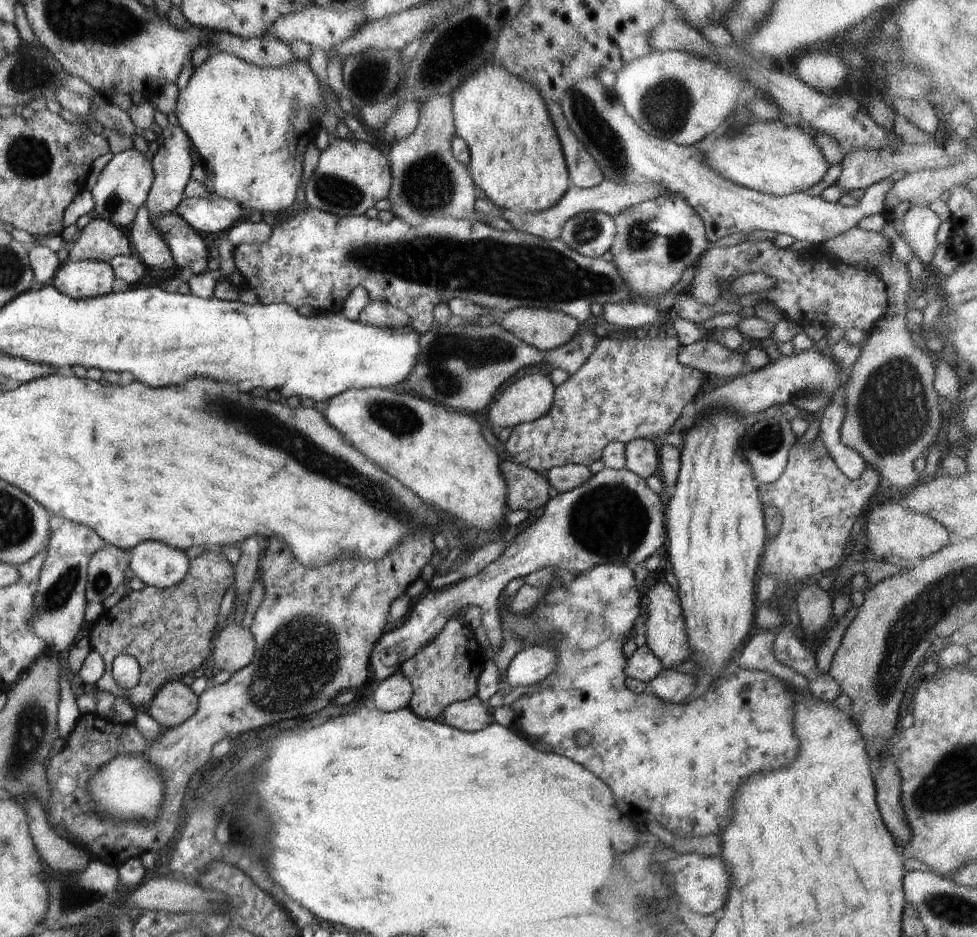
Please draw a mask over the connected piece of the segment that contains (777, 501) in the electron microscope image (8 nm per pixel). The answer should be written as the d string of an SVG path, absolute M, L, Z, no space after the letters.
M798 438L795 445L789 452L786 470L782 476L772 484L758 484L759 499L764 505L776 505L780 510L783 523L781 524L782 530L766 542L764 548L764 556L762 556L762 570L766 574L776 574L777 576L777 589L774 597L776 605L783 606L783 587L786 584L793 584L796 588L810 576L818 574L818 572L826 572L832 570L834 566L839 567L842 560L847 556L849 549L848 535L852 528L852 524L856 522L858 516L863 515L864 506L868 504L870 496L874 491L880 489L881 481L883 480L880 473L875 469L866 469L862 476L856 480L850 480L828 456L824 448L823 442L818 438L812 444L799 443Z

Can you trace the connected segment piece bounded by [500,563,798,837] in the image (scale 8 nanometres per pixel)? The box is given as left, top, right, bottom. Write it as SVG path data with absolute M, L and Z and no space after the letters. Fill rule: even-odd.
M601 564L585 574L579 574L568 587L557 581L550 590L552 594L544 597L550 602L539 603L529 616L514 616L508 606L500 616L504 629L508 627L513 635L534 639L538 645L552 645L559 654L556 670L536 685L532 693L511 704L515 714L512 728L528 738L550 744L554 753L577 762L603 780L612 791L616 806L637 826L658 822L674 836L720 836L732 822L730 808L734 804L736 790L744 784L744 780L772 768L786 768L798 754L798 738L792 726L793 694L789 686L768 671L740 667L728 678L710 678L708 686L702 688L702 694L696 694L684 703L660 700L649 690L636 694L625 685L627 659L622 653L625 636L641 615L644 601L631 568ZM554 631L562 632L564 640L549 643L549 634ZM580 731L592 738L585 748L576 746L574 741Z

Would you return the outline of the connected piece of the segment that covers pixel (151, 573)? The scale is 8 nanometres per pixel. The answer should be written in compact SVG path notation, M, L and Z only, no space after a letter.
M156 541L141 542L129 552L129 567L145 585L167 589L186 576L190 561L184 552Z

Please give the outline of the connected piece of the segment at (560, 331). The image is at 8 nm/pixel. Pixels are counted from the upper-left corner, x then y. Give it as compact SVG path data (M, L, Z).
M520 307L503 313L500 326L531 347L549 351L572 340L580 323L561 310Z

